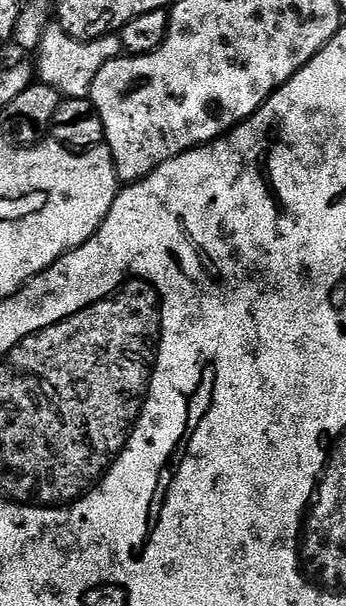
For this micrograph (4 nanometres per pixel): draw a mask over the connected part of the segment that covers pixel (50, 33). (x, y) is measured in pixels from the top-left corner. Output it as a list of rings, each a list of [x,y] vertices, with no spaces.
[[[51,20],[41,37],[41,44],[35,56],[35,70],[44,85],[55,88],[64,97],[86,98],[92,93],[93,82],[98,72],[111,60],[120,57],[122,52],[118,35],[76,39],[66,32],[60,22]]]

